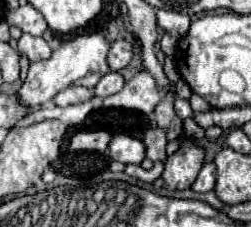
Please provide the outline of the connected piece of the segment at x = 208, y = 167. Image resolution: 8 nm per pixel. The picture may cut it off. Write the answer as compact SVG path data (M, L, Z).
M207 162L207 164L203 164L203 168L191 188L195 192L209 192L209 190L213 190L213 186L215 186L215 164Z

